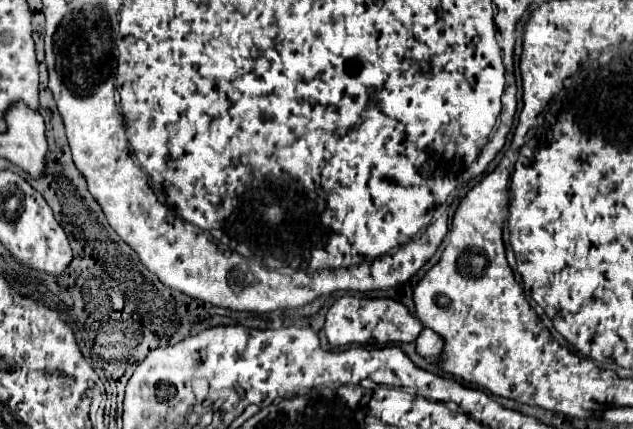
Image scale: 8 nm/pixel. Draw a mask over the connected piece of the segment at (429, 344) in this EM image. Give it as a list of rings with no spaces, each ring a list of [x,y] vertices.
[[[425,328],[417,338],[417,352],[427,360],[437,358],[437,352],[441,352],[441,338],[435,332],[429,332],[429,328]]]

